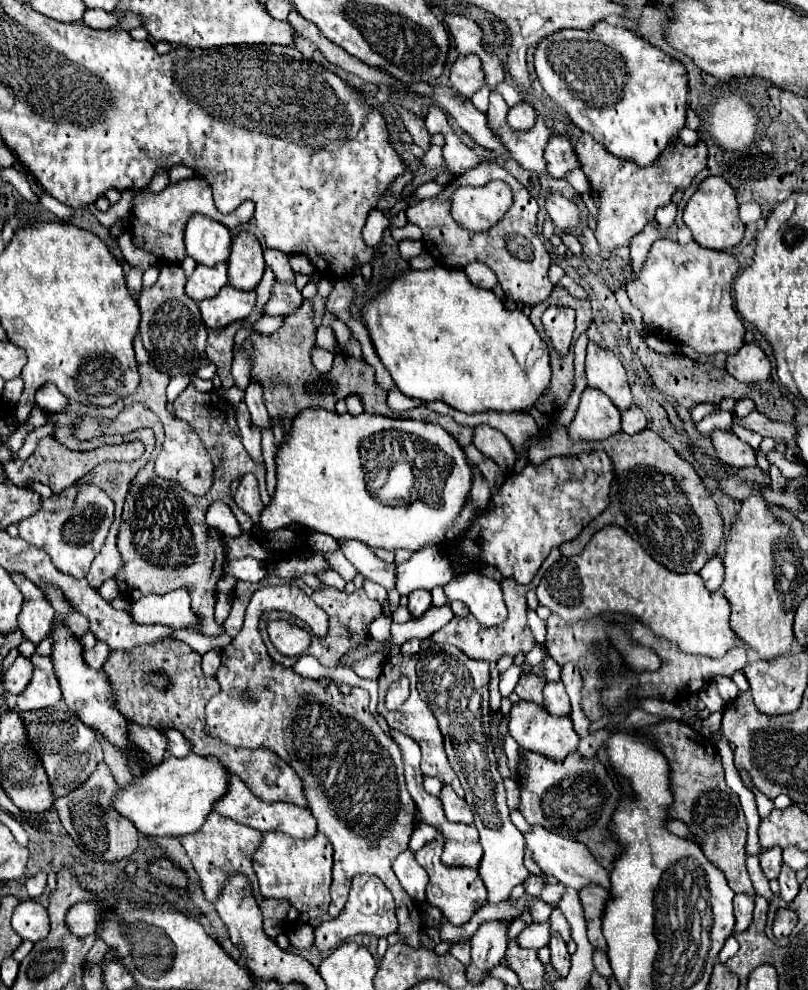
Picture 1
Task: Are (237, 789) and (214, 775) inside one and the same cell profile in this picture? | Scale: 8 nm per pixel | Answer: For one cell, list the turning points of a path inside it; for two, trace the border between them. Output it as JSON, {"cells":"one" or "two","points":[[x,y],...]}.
{"cells":"two","points":[[213,811],[213,805],[218,800],[220,800],[220,798],[224,796],[224,794],[227,792],[228,771]]}

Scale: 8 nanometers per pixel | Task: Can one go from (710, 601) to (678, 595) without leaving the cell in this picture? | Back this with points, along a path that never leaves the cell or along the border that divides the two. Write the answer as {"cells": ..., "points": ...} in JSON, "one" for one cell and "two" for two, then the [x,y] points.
{"cells":"one","points":[[694,606]]}

